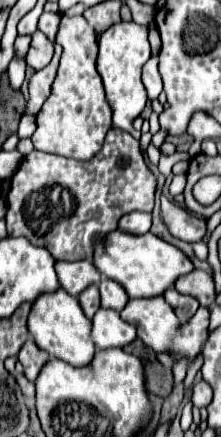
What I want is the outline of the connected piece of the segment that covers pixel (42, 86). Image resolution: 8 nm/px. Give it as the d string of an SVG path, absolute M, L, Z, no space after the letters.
M56 47L50 65L44 67L44 69L40 69L40 71L36 71L36 73L30 77L30 81L28 81L30 99L28 99L28 103L26 103L24 115L36 115L36 113L40 111L42 103L46 101L46 97L50 95L50 85L52 85L52 81L54 81L54 77L56 77L60 53L62 53L62 49Z

